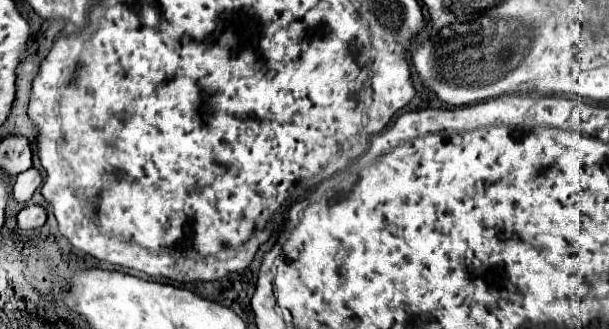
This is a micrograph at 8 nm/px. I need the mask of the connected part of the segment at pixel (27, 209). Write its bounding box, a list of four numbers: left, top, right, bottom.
[18,206,46,230]

